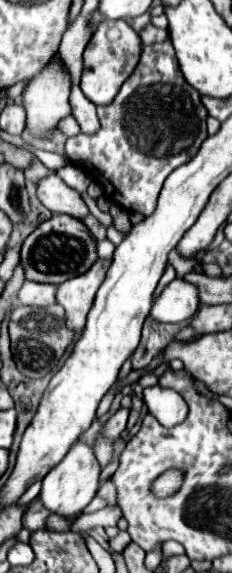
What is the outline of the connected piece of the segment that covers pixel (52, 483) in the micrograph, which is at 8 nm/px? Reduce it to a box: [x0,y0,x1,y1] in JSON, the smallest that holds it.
[40,440,100,516]

